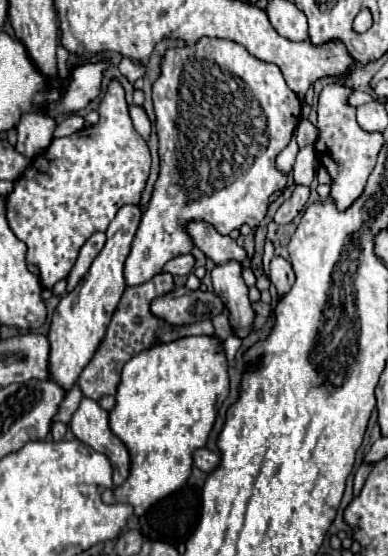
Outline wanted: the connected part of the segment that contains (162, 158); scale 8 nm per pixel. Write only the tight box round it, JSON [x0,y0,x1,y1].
[125,39,301,285]

